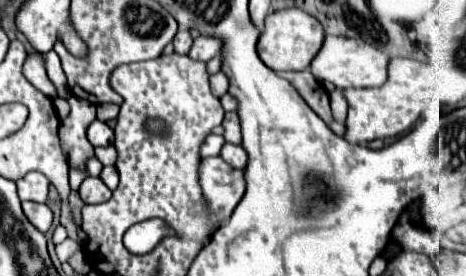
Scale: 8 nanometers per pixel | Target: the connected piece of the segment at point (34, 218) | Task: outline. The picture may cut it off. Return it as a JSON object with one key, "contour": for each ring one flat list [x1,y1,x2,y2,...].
{"contour":[[22,201,22,209,28,217,28,221,36,227,36,229,42,229,42,233,46,233,50,227,52,227,52,211,48,205,42,205,42,203,34,203,34,201]]}

